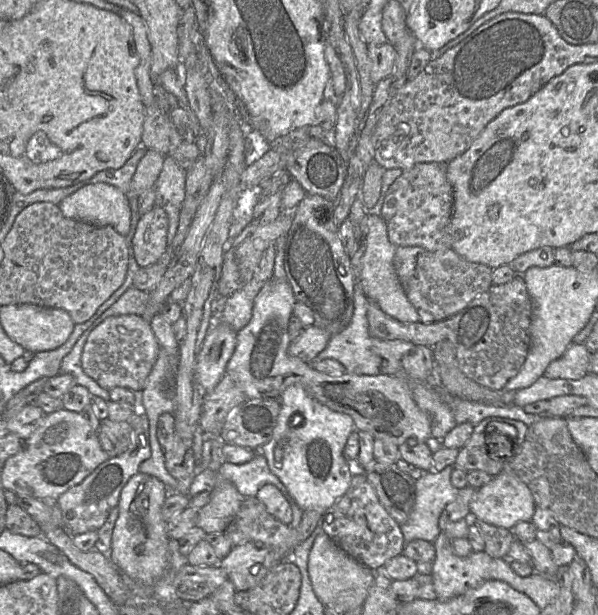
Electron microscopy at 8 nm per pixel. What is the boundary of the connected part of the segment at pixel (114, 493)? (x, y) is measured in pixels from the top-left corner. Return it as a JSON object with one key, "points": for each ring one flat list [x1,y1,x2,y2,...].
{"points":[[141,413,141,422,133,429,133,437,127,450,99,465,81,483,69,488,56,500,62,512,66,530,72,536,91,530,97,531,104,524,111,510,118,506,121,492,128,480,139,472,140,464,150,456,149,421]]}

